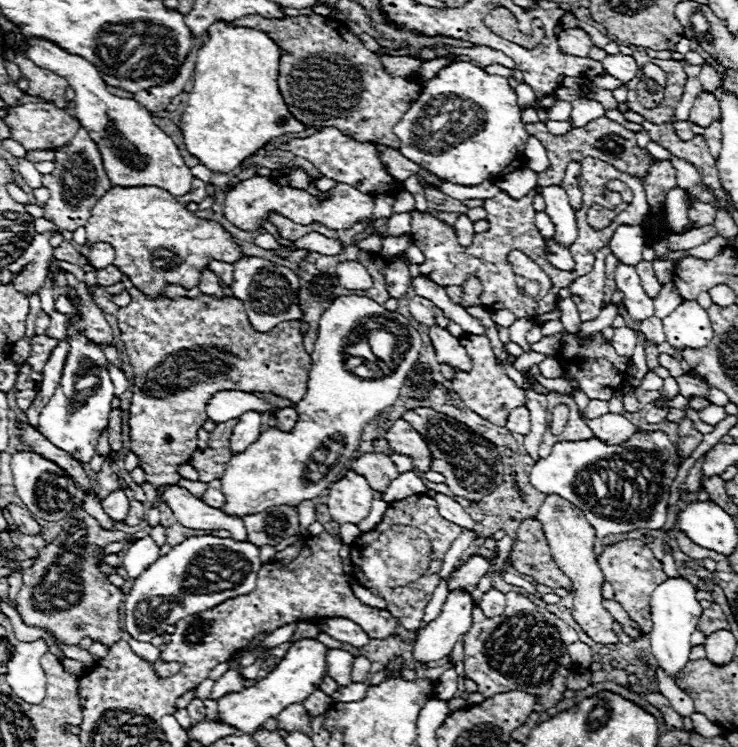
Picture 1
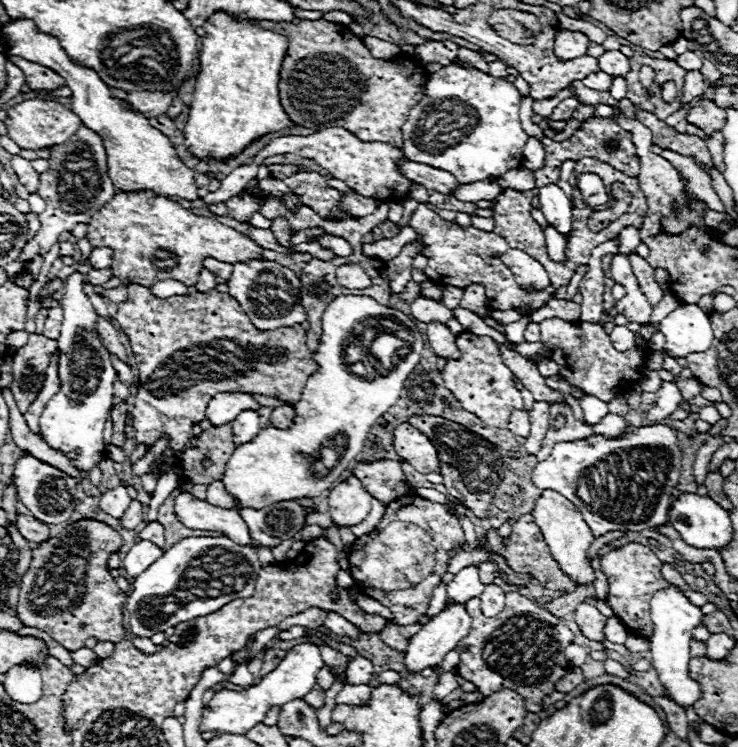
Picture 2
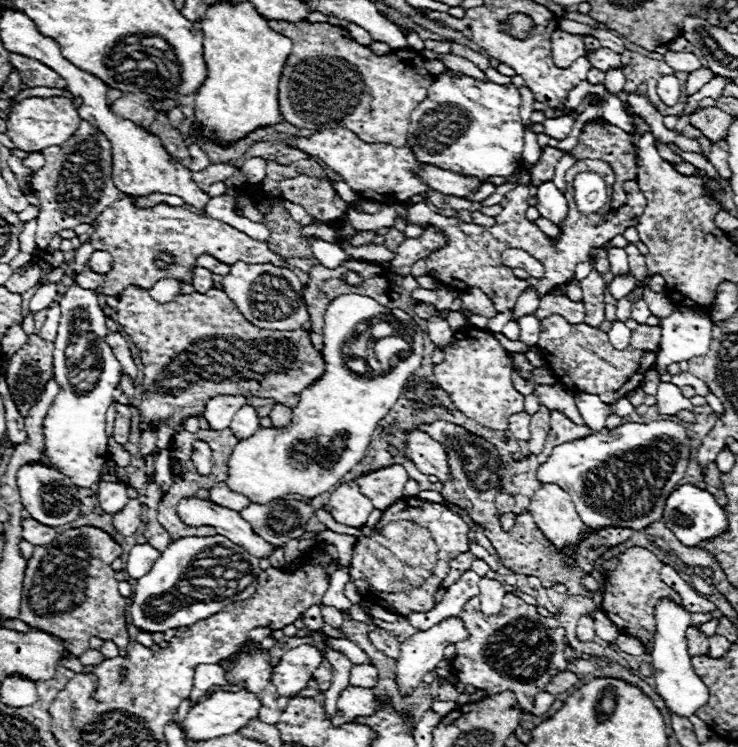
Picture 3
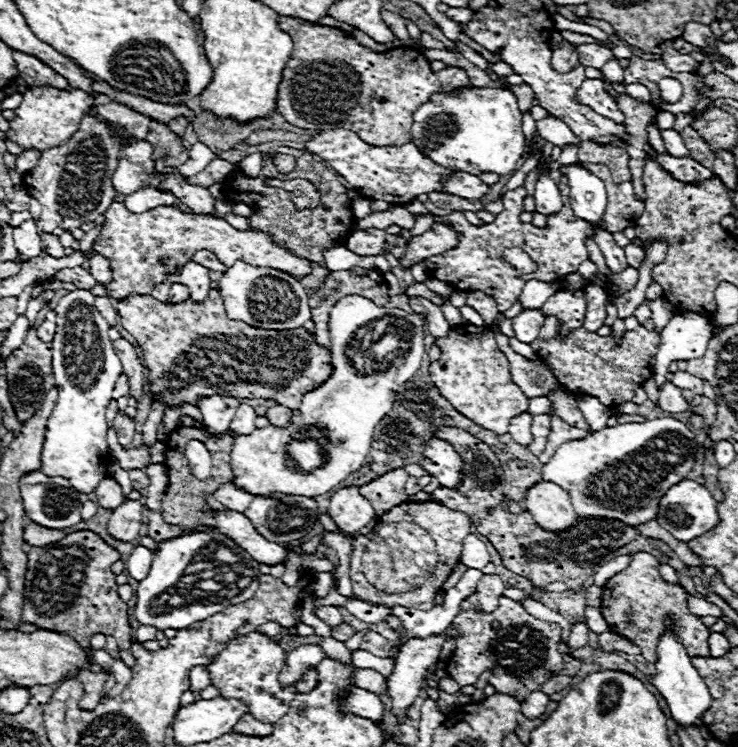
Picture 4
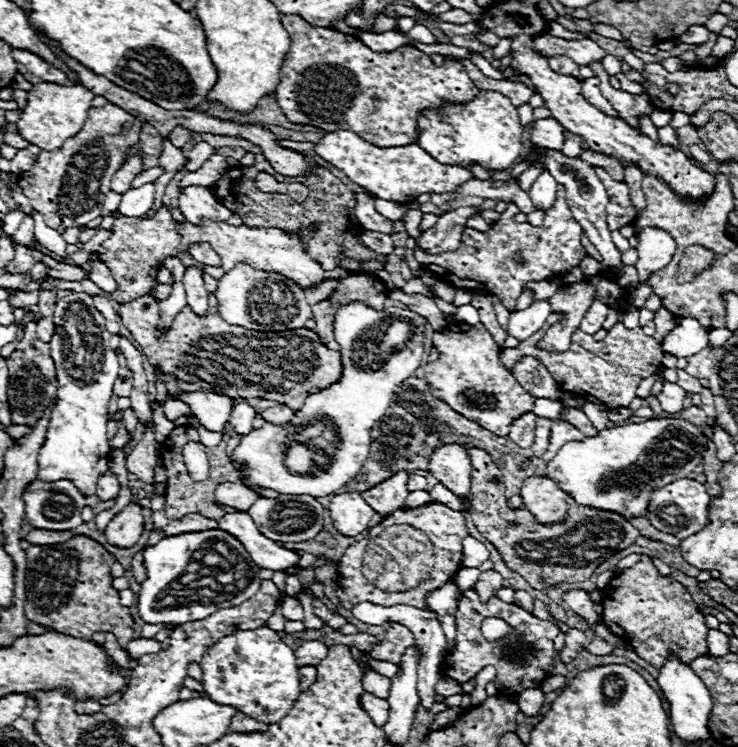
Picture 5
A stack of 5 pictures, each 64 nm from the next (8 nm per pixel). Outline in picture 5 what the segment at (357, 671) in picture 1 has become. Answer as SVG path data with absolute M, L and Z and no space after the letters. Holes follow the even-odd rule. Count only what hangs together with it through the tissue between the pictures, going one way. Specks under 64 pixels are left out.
M366 670L364 672L364 690L378 696L378 698L388 698L388 688L390 688L390 678L386 676L380 676L372 670Z

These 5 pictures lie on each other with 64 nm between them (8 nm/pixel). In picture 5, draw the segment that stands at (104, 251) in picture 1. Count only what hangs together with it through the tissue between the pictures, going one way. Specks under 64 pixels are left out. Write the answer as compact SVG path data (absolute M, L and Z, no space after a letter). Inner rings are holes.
M94 260L92 262L92 270L90 270L90 280L102 288L106 294L112 294L116 290L116 280L112 278L108 266L102 260Z

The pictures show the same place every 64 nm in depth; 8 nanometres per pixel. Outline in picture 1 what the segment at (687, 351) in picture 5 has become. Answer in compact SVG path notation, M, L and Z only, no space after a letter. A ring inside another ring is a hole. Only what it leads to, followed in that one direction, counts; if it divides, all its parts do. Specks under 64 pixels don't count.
M684 300L662 324L668 344L676 350L704 348L714 336L708 312L696 300Z

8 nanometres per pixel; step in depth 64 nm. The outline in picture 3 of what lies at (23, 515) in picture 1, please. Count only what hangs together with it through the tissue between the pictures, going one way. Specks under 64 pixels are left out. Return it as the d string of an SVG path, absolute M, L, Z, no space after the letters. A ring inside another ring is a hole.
M24 518L22 520L22 538L34 546L44 546L50 540L54 540L58 534L54 532L54 528L48 528L32 518Z

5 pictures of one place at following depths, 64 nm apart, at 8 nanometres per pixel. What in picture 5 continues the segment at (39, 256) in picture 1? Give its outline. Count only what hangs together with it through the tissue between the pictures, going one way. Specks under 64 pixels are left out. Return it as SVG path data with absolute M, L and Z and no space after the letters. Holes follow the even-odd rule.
M116 104L90 108L82 130L56 152L40 152L32 170L18 174L18 186L30 198L32 208L42 212L50 228L78 228L98 218L110 180L124 162L124 154L140 138L144 122Z

